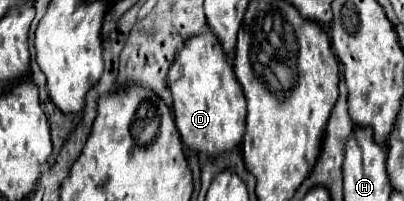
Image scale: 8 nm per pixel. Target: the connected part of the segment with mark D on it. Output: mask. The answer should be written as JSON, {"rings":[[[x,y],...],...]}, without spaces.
{"rings":[[[212,31],[194,35],[184,43],[168,71],[168,89],[172,93],[172,113],[182,143],[194,151],[220,155],[232,151],[244,135],[246,99],[236,83],[232,65]]]}

